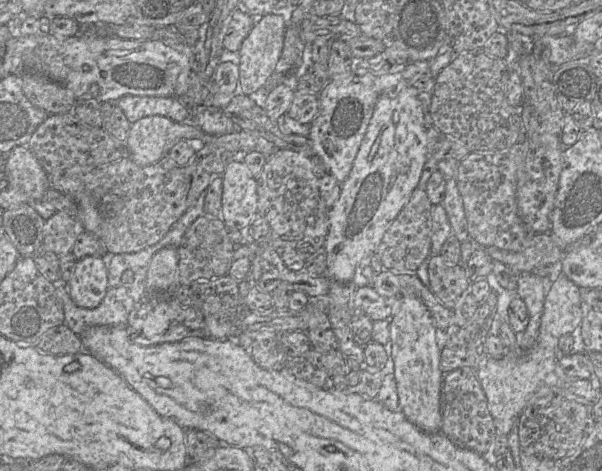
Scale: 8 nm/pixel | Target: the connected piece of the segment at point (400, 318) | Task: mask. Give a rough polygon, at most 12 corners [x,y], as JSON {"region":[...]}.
{"region":[[400,297],[389,325],[400,410],[440,432],[444,373],[431,314]]}

